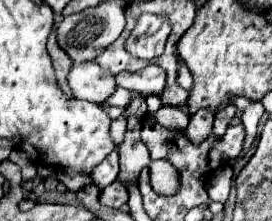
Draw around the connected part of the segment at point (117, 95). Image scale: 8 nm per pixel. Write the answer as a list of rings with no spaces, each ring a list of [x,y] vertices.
[[[116,87],[114,95],[112,95],[110,99],[106,99],[104,105],[110,105],[110,107],[120,105],[120,107],[124,107],[124,105],[128,105],[130,101],[132,101],[132,91],[128,91],[128,89],[124,89],[124,87]]]

